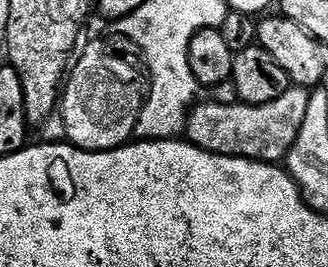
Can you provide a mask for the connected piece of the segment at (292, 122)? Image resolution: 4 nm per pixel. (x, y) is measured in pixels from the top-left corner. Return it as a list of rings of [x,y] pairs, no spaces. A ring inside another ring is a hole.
[[[292,85],[285,93],[281,93],[277,101],[269,101],[265,105],[249,105],[238,101],[202,103],[192,107],[188,114],[186,142],[214,155],[278,164],[286,160],[297,141],[297,133],[301,133],[301,125],[305,125],[305,113],[309,113],[311,104],[311,91],[306,87]]]

